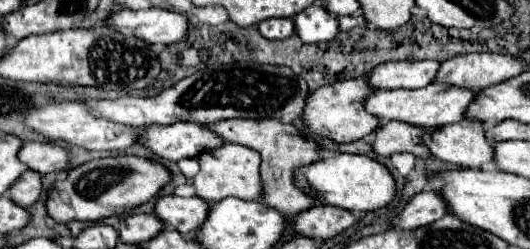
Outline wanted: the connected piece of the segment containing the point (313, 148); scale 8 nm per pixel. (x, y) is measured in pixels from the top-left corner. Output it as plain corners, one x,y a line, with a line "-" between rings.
233,118
233,120
221,120
213,126
209,126
213,132
217,132
223,140
231,144
241,144
247,148
253,148
261,154
261,178
263,178
263,200
265,204
277,208
281,214
299,214
305,212
309,206
315,206
315,200
311,196
303,196
299,188
293,184
293,172
295,168
301,168
301,164
313,164
315,160
321,160
321,144
313,138
303,136
293,124
263,118
263,120
251,120
251,118

